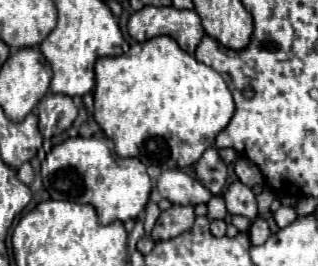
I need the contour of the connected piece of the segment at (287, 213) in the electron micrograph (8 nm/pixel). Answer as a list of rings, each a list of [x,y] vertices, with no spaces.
[[[281,206],[281,208],[273,214],[273,218],[275,218],[275,222],[277,222],[279,228],[285,228],[285,226],[289,226],[289,224],[297,218],[297,214],[295,214],[295,210],[289,208],[289,206]]]

